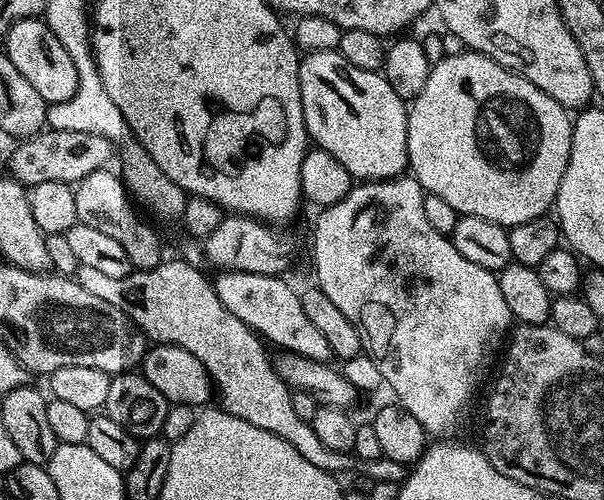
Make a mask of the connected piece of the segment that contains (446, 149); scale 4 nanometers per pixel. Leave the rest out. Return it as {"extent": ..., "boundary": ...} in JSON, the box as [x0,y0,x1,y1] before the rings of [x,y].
{"extent":[408,52,573,228],"boundary":[[[476,52],[461,53],[465,54],[446,53],[445,58],[441,62],[431,66],[423,92],[419,92],[419,96],[412,99],[411,105],[408,107],[408,169],[426,194],[439,196],[446,204],[451,204],[451,208],[455,208],[455,212],[459,216],[463,214],[467,216],[483,216],[483,220],[491,220],[495,224],[506,228],[527,224],[527,220],[535,220],[542,217],[548,211],[545,209],[548,206],[550,209],[557,201],[559,184],[563,180],[563,172],[567,168],[569,157],[571,156],[573,124],[570,111],[566,110],[564,106],[560,106],[555,100],[551,100],[551,96],[547,96],[547,92],[535,88],[535,84],[528,82],[522,74],[516,74],[514,70],[508,70],[505,66],[500,66],[493,58]]]}

